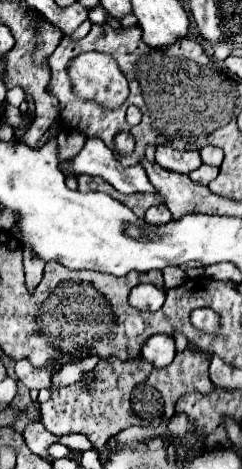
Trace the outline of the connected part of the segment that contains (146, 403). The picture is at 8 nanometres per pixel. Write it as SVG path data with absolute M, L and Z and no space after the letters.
M188 346L184 352L178 352L170 366L154 368L142 356L120 362L120 360L100 360L98 366L88 374L86 384L90 390L80 390L82 384L66 386L66 388L52 388L50 378L54 374L52 368L34 368L28 360L16 362L16 376L18 380L31 388L50 388L52 398L40 404L40 416L46 430L56 436L80 432L86 434L96 450L108 442L108 438L116 436L118 432L130 426L160 426L166 424L174 414L174 404L180 396L200 392L210 394L214 384L208 378L208 354Z

